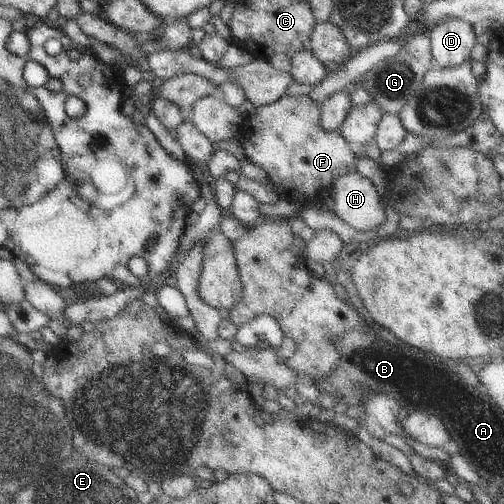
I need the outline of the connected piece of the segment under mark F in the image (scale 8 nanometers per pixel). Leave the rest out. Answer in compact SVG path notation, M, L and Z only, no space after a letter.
M310 95L282 96L278 102L256 107L254 114L242 122L236 137L246 158L266 168L273 186L300 192L318 199L322 190L332 190L335 182L348 173L357 174L355 146L338 130L327 131L320 124L321 106Z

